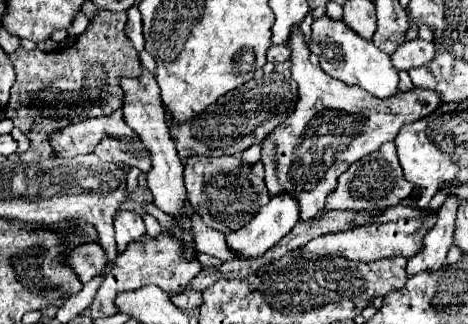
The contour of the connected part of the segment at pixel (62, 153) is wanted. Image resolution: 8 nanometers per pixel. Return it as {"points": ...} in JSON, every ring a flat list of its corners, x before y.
{"points":[[115,110,109,116,87,118,57,130,51,136,51,144,59,158,73,158,79,154,91,154,105,136,137,138,137,134,125,124,123,112]]}

